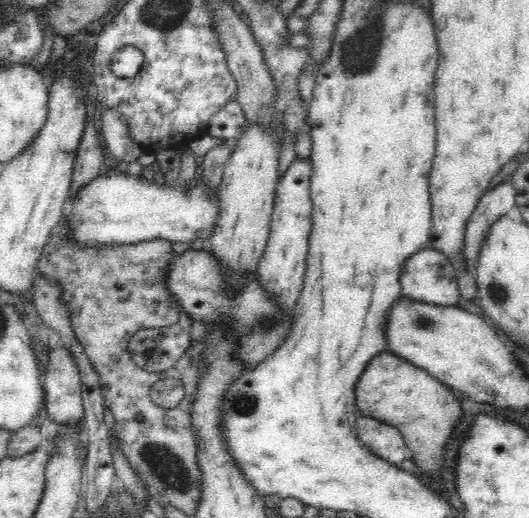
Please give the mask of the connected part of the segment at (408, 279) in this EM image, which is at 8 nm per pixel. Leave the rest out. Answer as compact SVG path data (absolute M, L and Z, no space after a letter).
M423 248L411 254L399 274L399 283L403 296L413 301L425 302L426 304L456 307L460 300L458 283L455 276L455 269L449 263L449 259L443 253L429 248Z

